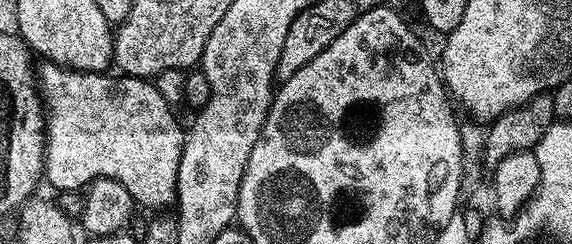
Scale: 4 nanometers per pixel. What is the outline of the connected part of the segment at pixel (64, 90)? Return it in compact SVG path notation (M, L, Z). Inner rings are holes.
M50 62L44 63L38 69L37 80L41 85L41 95L45 101L49 111L45 116L45 131L47 133L47 149L43 155L43 175L46 183L51 183L56 188L56 193L79 192L86 189L98 180L100 176L105 178L113 178L117 182L121 182L121 186L125 186L125 190L129 190L129 194L135 200L136 205L140 209L143 208L159 208L155 210L167 210L175 204L175 187L177 186L177 170L181 162L181 154L183 153L183 141L185 139L185 128L179 125L179 120L175 117L176 109L172 105L165 102L165 98L161 98L161 94L155 89L154 83L150 79L142 76L124 76L122 74L104 74L102 72L78 72L72 68L62 68L59 64Z

